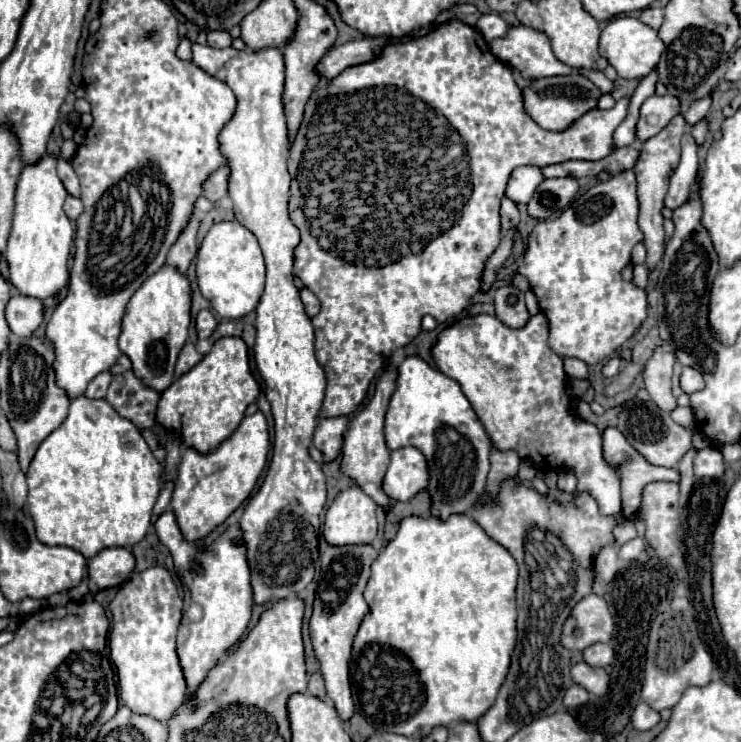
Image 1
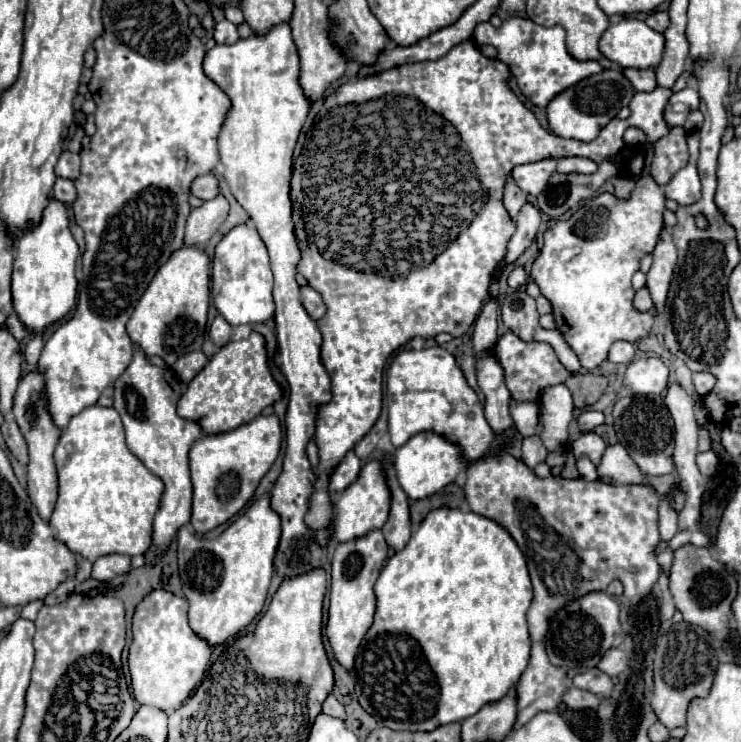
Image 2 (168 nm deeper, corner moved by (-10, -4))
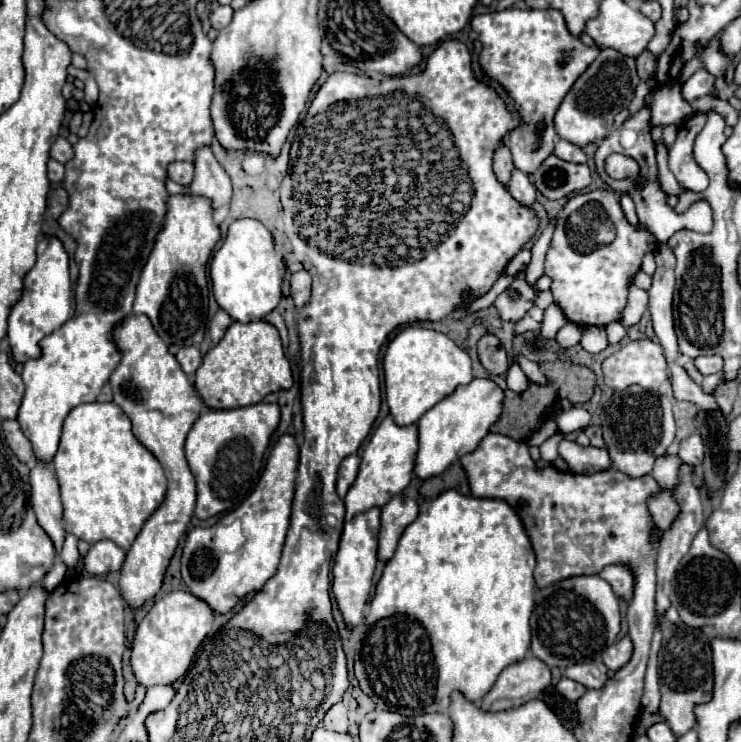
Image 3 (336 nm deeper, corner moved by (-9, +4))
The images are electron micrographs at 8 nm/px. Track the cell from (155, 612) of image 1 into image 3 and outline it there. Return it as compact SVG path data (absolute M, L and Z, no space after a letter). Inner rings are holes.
M172 591L166 597L154 601L146 617L140 621L134 647L132 647L132 671L138 683L152 687L152 685L168 685L176 683L180 677L186 675L190 669L194 655L210 633L214 621L214 613L210 605L190 591Z

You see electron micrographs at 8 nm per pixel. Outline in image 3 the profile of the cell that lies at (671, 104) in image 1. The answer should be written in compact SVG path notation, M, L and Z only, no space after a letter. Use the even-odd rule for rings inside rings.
M704 67L698 69L684 85L682 85L682 95L686 101L694 101L702 95L708 95L710 91L714 91L714 75L710 75Z

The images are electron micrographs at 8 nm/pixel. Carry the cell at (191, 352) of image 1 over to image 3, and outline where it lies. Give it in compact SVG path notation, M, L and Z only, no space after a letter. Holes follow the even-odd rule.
M182 347L182 349L178 351L176 359L180 361L184 373L190 375L190 377L194 375L194 371L196 371L196 369L200 367L200 363L202 363L202 355L200 355L198 347Z

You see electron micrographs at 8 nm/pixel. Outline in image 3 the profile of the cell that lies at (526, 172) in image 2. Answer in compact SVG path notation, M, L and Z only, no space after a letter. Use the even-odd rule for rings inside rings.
M510 7L496 13L476 15L470 25L482 43L480 67L484 75L504 87L522 121L508 133L508 147L512 151L514 165L526 175L532 175L554 151L554 113L574 81L600 53L600 47L588 47L574 37L558 9L540 11Z

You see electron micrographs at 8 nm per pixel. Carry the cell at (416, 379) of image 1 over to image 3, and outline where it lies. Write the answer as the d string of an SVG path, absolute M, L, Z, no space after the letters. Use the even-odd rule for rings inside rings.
M424 327L402 329L386 347L384 353L384 387L390 413L398 425L416 423L428 409L450 395L458 385L468 385L474 379L468 353L444 333Z

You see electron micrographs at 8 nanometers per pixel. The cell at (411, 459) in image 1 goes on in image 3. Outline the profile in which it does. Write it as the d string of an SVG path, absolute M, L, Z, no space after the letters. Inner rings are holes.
M474 377L468 385L456 387L448 397L444 397L438 405L426 411L418 421L420 447L416 455L414 473L420 479L440 475L462 455L474 451L482 441L482 437L490 431L492 423L496 423L498 417L502 415L502 403L504 403L504 391L492 379Z

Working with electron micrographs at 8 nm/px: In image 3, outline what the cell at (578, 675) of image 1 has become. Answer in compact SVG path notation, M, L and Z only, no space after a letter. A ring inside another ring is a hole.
M586 661L586 663L578 663L578 665L570 665L564 671L564 677L574 679L578 683L582 683L588 689L598 689L606 683L608 679L608 669L604 663L600 661Z

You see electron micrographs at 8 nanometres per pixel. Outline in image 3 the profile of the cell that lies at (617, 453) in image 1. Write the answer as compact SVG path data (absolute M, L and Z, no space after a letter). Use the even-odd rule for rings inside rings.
M568 439L560 441L558 455L568 463L568 469L572 473L596 473L612 467L606 449L582 447L576 441L568 441Z

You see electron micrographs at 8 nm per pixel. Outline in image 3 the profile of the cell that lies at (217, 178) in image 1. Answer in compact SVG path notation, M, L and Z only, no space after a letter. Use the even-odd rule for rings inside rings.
M174 161L168 165L166 169L168 177L180 185L190 185L192 177L194 177L194 165L186 163L186 161Z

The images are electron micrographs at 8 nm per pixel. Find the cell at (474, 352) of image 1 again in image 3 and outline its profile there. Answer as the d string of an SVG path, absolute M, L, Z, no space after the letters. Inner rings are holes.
M552 303L552 305L544 311L544 319L542 319L542 337L554 339L556 333L558 333L558 329L562 329L566 323L568 323L568 319L566 319L564 311L562 311L556 303Z

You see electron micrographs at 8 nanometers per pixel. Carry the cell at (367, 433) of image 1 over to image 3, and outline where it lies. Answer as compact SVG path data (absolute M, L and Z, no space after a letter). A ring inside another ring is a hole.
M406 495L392 497L382 507L382 527L378 539L378 559L388 561L394 555L402 531L418 517L418 505Z

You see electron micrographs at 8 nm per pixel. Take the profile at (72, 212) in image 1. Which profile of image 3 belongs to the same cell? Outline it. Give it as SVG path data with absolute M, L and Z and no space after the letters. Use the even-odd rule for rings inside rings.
M50 159L48 161L48 179L52 183L60 183L64 179L64 165L58 163L58 161L54 161L54 159Z

